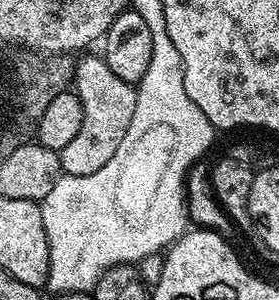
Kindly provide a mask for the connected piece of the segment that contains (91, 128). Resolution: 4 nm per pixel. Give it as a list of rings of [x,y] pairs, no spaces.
[[[105,57],[82,58],[74,63],[72,81],[73,93],[82,102],[82,119],[80,130],[72,140],[60,151],[62,174],[88,176],[92,172],[100,172],[108,160],[112,160],[116,148],[120,148],[120,140],[124,140],[124,132],[128,132],[128,124],[132,124],[132,112],[136,112],[137,89],[131,83],[120,80],[112,68],[108,68]]]

